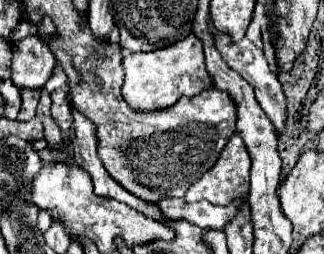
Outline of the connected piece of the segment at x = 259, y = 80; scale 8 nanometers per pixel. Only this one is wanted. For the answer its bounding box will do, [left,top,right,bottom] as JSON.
[214,32,286,130]

